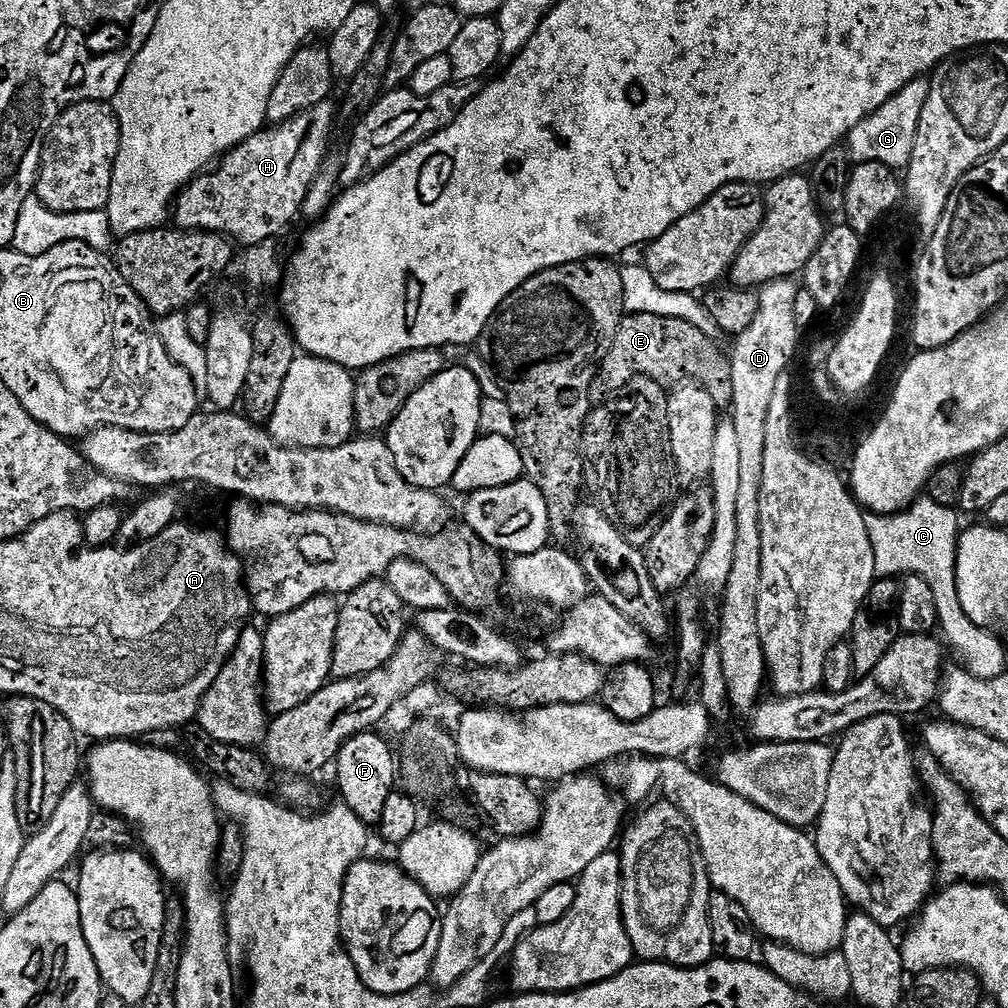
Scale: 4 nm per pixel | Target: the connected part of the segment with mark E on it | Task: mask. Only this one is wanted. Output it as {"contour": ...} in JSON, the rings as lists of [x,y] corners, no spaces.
{"contour":[[[634,313],[625,315],[618,326],[618,334],[614,334],[614,342],[610,350],[600,361],[600,369],[596,372],[597,379],[610,378],[627,382],[633,376],[645,376],[651,380],[659,380],[668,386],[675,386],[685,378],[691,378],[695,383],[701,384],[714,398],[717,409],[724,410],[732,402],[732,361],[719,348],[720,345],[715,339],[707,337],[696,326],[682,318],[659,317],[657,314]]]}

